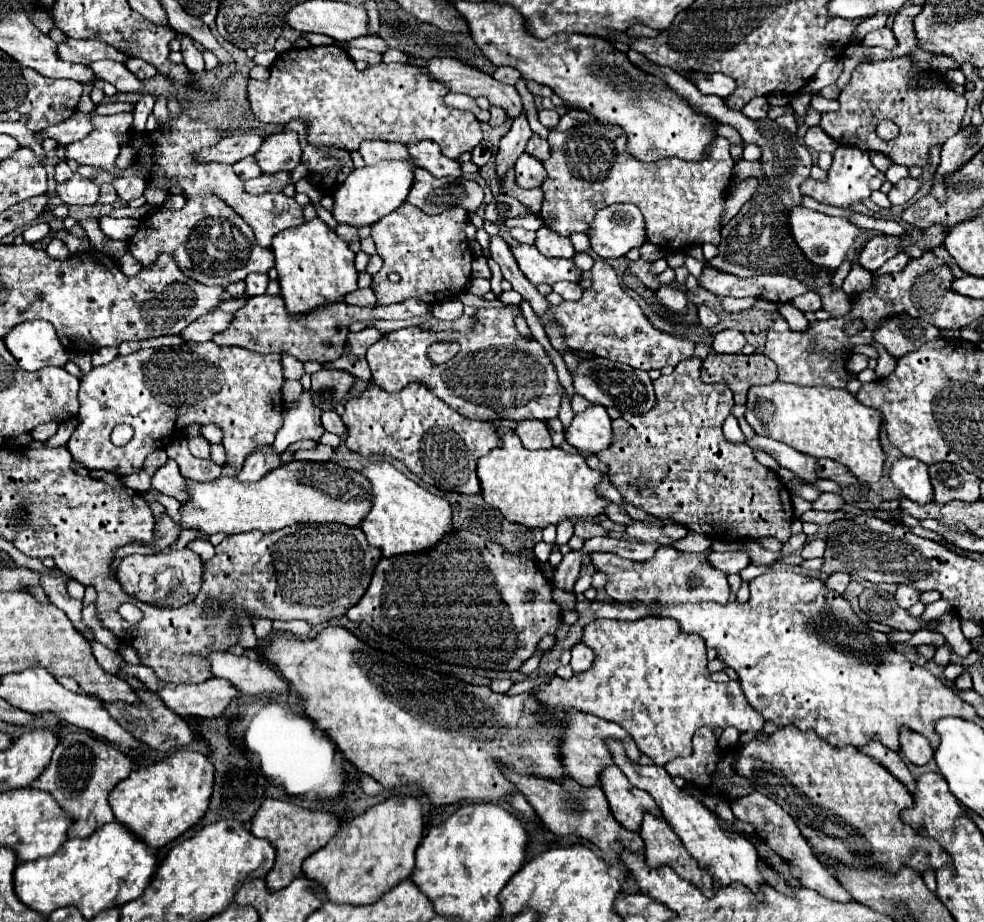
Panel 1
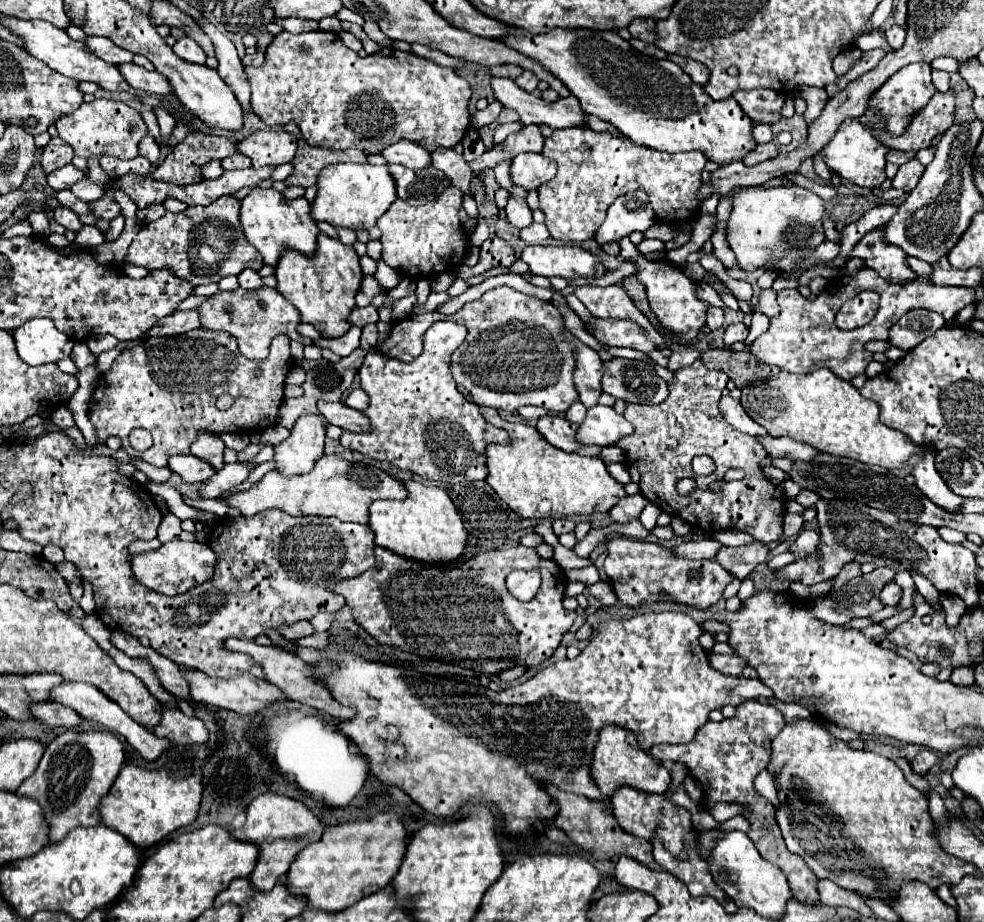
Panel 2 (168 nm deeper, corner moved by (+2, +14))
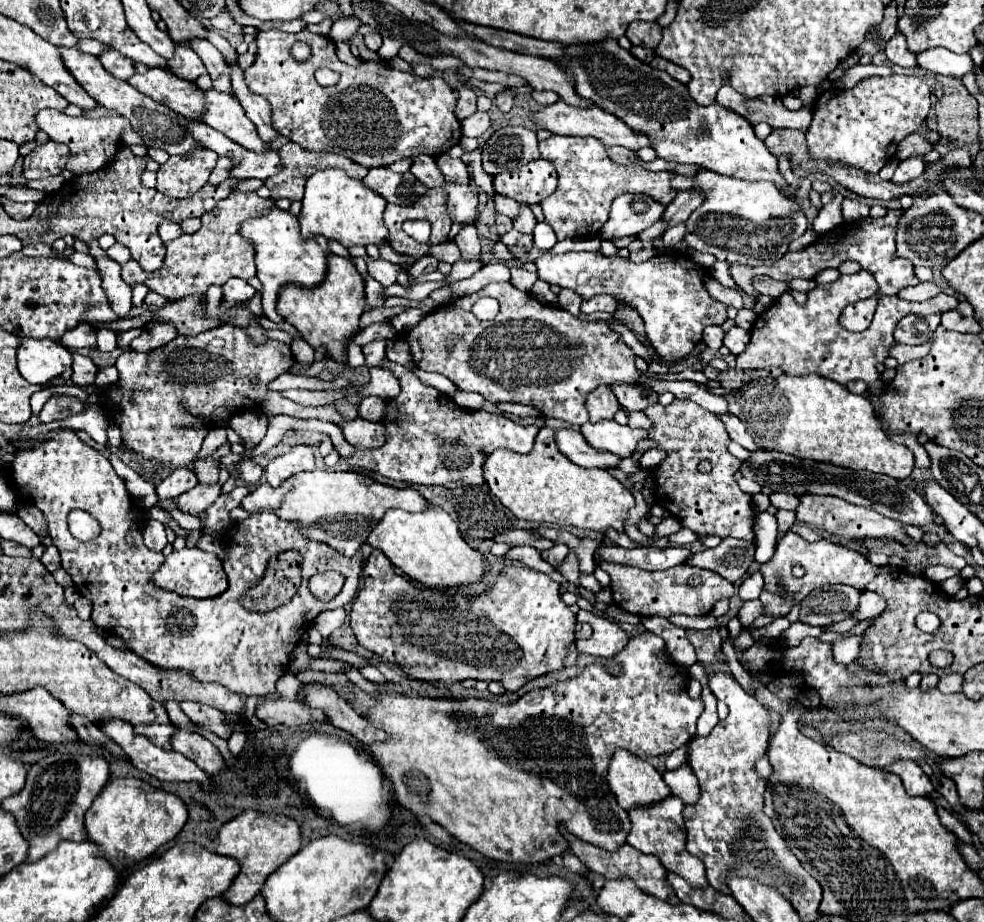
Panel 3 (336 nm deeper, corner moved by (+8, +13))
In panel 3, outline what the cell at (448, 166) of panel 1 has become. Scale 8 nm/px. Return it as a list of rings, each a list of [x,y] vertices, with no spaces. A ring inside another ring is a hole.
[[[442,154],[436,158],[436,164],[448,182],[454,182],[454,184],[468,184],[470,182],[468,166],[462,160],[454,160],[448,154]]]

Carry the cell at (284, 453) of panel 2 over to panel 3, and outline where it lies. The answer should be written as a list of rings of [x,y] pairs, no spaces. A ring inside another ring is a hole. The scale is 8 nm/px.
[[[296,446],[266,466],[266,480],[276,488],[290,476],[304,470],[314,470],[314,450],[310,446]]]

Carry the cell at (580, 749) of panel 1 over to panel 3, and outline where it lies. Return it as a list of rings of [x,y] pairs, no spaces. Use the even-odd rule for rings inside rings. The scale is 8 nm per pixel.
[[[616,750],[612,756],[608,784],[624,810],[652,806],[670,796],[670,788],[662,776],[646,760],[634,758],[626,750]]]

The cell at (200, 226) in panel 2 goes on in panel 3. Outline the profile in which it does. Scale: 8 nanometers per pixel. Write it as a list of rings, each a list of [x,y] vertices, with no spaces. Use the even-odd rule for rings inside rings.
[[[232,192],[228,198],[220,200],[212,212],[202,216],[202,228],[196,234],[182,234],[180,238],[166,242],[166,260],[162,270],[156,272],[142,272],[138,262],[130,260],[122,266],[122,280],[126,284],[146,284],[150,292],[164,296],[168,302],[182,300],[192,294],[206,294],[212,284],[226,284],[230,278],[250,280],[256,276],[254,264],[254,244],[248,238],[240,236],[240,226],[246,218],[254,218],[266,214],[268,210],[276,208],[272,198],[260,198],[256,192]]]

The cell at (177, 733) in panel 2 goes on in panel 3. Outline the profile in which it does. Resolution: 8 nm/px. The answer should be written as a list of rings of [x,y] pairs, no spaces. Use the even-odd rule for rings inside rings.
[[[178,730],[172,736],[172,748],[176,752],[180,752],[182,756],[190,758],[192,762],[196,762],[204,772],[208,772],[212,776],[226,770],[226,762],[220,756],[220,752],[216,750],[216,746],[200,734],[194,734],[188,730]]]

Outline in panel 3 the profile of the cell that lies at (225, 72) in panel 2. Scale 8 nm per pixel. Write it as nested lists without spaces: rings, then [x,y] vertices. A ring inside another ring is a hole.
[[[230,64],[230,70],[232,70],[232,86],[234,86],[234,94],[238,98],[238,102],[242,104],[242,108],[246,110],[246,116],[254,122],[260,138],[264,142],[274,142],[280,132],[272,126],[272,120],[270,120],[270,104],[266,102],[266,98],[250,92],[250,88],[246,86],[244,82],[244,74],[242,74],[242,68],[238,64]]]

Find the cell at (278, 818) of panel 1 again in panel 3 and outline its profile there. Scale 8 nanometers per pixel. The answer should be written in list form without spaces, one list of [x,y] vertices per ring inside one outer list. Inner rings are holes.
[[[246,810],[234,820],[226,822],[218,832],[214,852],[220,856],[234,858],[240,864],[240,872],[234,878],[232,886],[222,894],[222,898],[234,906],[244,906],[252,902],[254,896],[264,886],[266,878],[300,850],[300,842],[302,842],[300,826],[288,816]]]

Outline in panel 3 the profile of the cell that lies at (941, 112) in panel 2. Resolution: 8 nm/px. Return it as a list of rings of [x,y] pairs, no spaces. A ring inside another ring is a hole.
[[[914,132],[914,134],[906,136],[906,138],[898,144],[896,158],[898,158],[898,160],[904,160],[904,158],[908,158],[908,156],[912,156],[912,154],[928,154],[930,150],[932,150],[932,146],[930,146],[918,132]]]

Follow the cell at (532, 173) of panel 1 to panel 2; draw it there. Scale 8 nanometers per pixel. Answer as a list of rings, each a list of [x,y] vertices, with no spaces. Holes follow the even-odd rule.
[[[520,153],[512,159],[512,181],[524,189],[538,189],[544,181],[556,175],[556,163],[542,153]]]

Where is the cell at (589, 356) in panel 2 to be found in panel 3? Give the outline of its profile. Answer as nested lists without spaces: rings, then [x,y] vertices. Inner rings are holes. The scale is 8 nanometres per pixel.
[[[600,386],[586,400],[586,408],[590,412],[590,422],[596,424],[600,420],[612,420],[614,414],[620,410],[620,402],[608,386]]]

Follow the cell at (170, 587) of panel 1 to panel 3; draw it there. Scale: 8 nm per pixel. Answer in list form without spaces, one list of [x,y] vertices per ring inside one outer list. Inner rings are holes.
[[[182,548],[166,556],[166,562],[154,574],[154,582],[160,588],[176,592],[180,596],[194,596],[194,598],[214,598],[220,596],[228,588],[228,578],[222,568],[222,560],[216,554],[204,552],[200,548]]]

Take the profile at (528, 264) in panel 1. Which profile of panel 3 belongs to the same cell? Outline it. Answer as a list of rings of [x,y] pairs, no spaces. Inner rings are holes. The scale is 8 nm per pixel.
[[[544,252],[536,260],[536,266],[540,280],[574,290],[582,300],[608,294],[616,300],[616,304],[638,310],[644,320],[650,346],[668,364],[686,358],[702,340],[702,330],[706,326],[722,326],[728,320],[728,306],[714,300],[706,290],[704,280],[710,276],[710,272],[706,270],[704,274],[704,268],[682,252],[660,254],[642,264],[634,264],[620,256],[602,256],[596,252]]]

